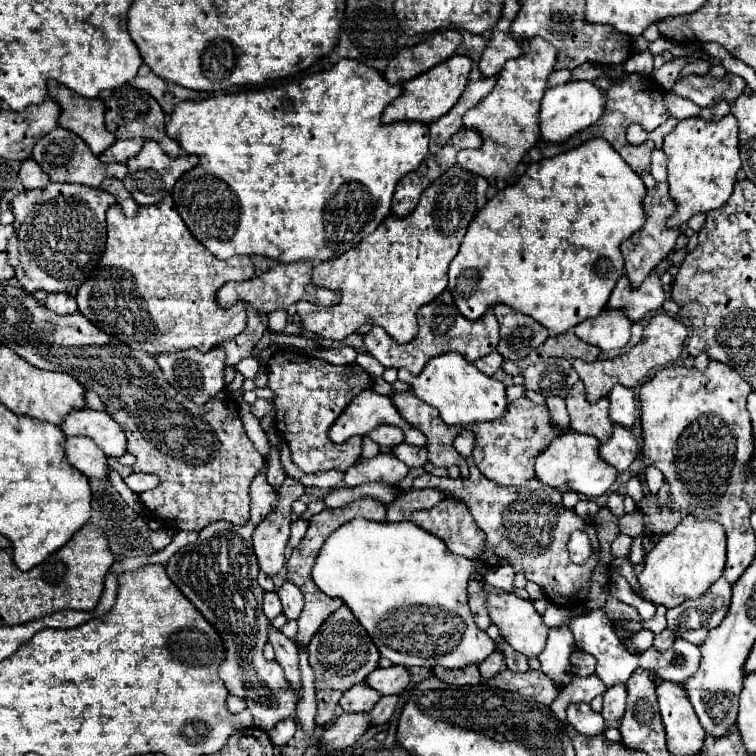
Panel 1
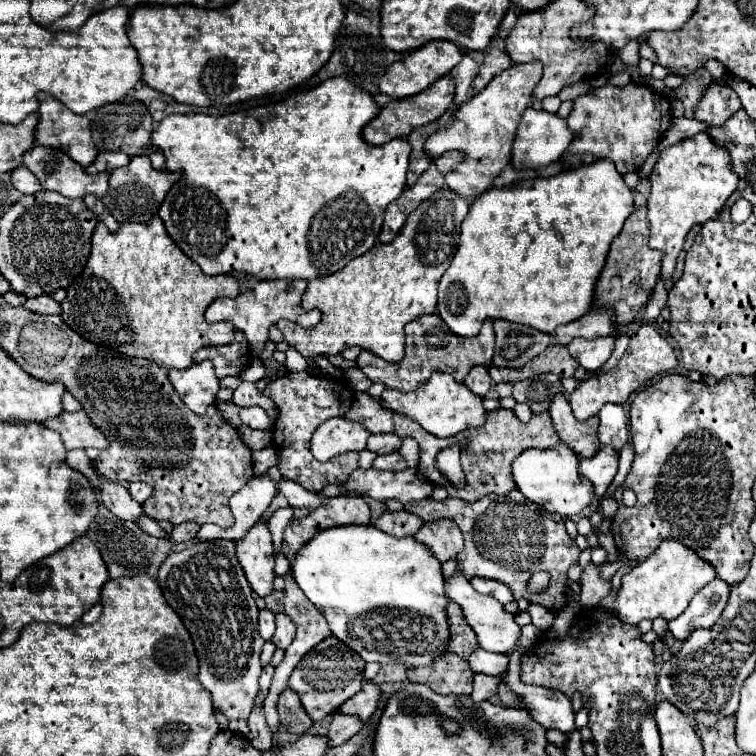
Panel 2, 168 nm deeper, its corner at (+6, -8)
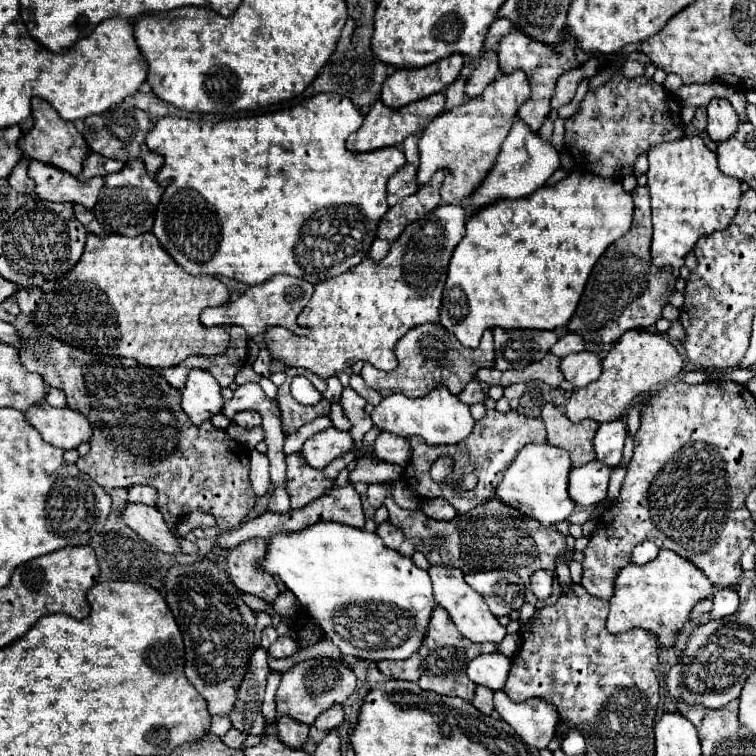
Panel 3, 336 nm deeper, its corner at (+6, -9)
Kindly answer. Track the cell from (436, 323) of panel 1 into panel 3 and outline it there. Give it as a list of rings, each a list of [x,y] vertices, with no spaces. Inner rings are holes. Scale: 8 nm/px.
[[[426,323],[412,327],[398,343],[396,343],[396,357],[398,367],[394,371],[380,371],[372,367],[370,363],[364,363],[362,377],[366,385],[374,391],[378,391],[382,397],[388,397],[392,393],[404,393],[406,397],[424,397],[434,387],[446,385],[454,395],[458,395],[464,385],[476,375],[482,367],[494,367],[494,337],[492,331],[486,329],[480,341],[478,349],[468,349],[460,345],[460,341],[442,329],[438,323]]]

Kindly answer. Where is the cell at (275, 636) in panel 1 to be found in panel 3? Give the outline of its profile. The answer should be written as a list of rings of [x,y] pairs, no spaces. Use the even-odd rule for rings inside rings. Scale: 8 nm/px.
[[[282,715],[278,721],[278,737],[288,747],[302,747],[308,737],[308,725],[292,719],[290,715]]]

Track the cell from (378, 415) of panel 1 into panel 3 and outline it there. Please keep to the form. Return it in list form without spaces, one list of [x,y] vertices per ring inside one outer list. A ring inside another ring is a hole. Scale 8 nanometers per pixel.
[[[336,427],[324,429],[320,433],[316,433],[314,437],[310,437],[304,447],[302,447],[302,455],[308,461],[308,465],[320,469],[324,465],[328,465],[332,459],[340,457],[346,451],[354,449],[354,441],[350,431],[340,431]]]

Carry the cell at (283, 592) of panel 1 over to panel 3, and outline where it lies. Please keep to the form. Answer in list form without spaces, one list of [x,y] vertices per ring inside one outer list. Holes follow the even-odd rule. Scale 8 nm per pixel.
[[[278,637],[278,639],[270,645],[268,653],[278,659],[278,657],[290,657],[296,649],[298,649],[298,645],[296,645],[296,641],[294,641],[292,637]]]

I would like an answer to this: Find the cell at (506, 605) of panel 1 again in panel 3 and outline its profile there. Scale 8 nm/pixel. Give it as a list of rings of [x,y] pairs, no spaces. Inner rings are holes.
[[[434,565],[434,567],[428,569],[428,573],[430,573],[432,583],[434,583],[434,599],[436,599],[436,603],[442,605],[450,613],[450,617],[456,623],[458,631],[466,639],[470,639],[474,643],[494,643],[494,645],[500,645],[502,643],[502,639],[506,635],[506,627],[500,625],[500,621],[490,613],[486,601],[476,591],[472,591],[466,585],[464,573],[460,573],[460,569]]]

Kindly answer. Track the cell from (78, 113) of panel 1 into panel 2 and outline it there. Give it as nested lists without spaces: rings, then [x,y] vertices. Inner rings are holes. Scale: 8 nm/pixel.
[[[38,92],[38,126],[34,132],[34,140],[40,146],[50,146],[50,148],[58,148],[64,154],[68,154],[72,160],[76,160],[76,164],[80,164],[82,168],[86,168],[88,164],[92,164],[92,160],[98,156],[98,148],[92,144],[92,132],[90,132],[90,120],[86,116],[78,116],[72,114],[68,108],[64,108],[62,102],[58,102],[52,94],[46,92]]]

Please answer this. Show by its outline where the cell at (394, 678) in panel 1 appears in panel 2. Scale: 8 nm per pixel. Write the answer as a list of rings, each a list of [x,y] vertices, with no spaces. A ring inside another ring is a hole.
[[[366,680],[364,688],[356,696],[346,700],[338,710],[340,710],[340,714],[346,714],[346,716],[352,716],[352,714],[360,716],[360,720],[366,722],[372,716],[372,712],[376,710],[378,698],[380,698],[378,686],[374,682],[370,682],[370,680]]]

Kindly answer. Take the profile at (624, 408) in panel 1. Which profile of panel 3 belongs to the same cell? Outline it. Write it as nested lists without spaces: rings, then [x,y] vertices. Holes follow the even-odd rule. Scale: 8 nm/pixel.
[[[620,419],[602,423],[594,437],[596,459],[606,465],[618,465],[624,449],[624,439],[626,439],[626,425]]]

